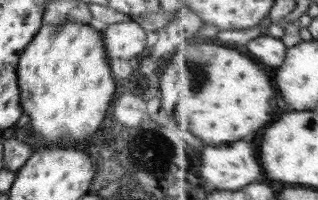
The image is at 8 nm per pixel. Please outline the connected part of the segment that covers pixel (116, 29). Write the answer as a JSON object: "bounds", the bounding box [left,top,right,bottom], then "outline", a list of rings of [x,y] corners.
{"bounds":[102,21,147,60],"outline":[[[124,21],[102,27],[105,47],[110,58],[132,60],[147,48],[146,33],[136,21]]]}

